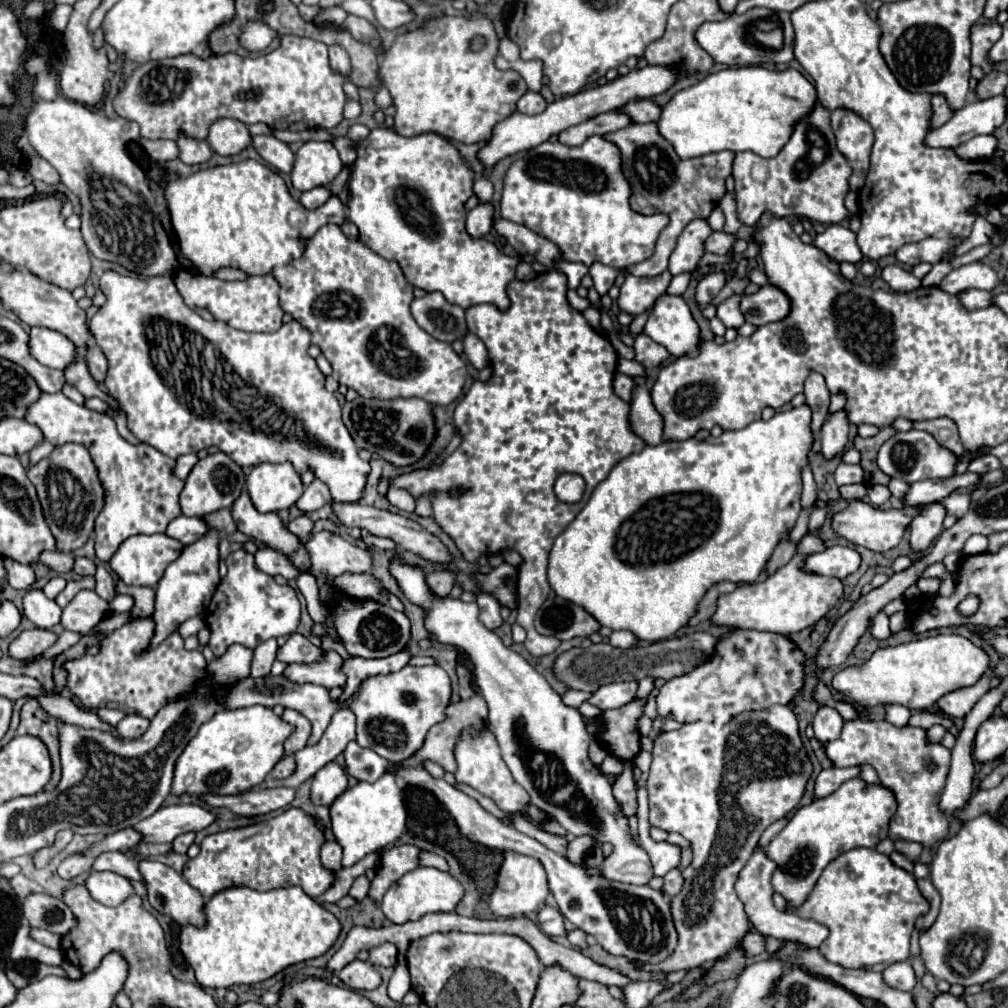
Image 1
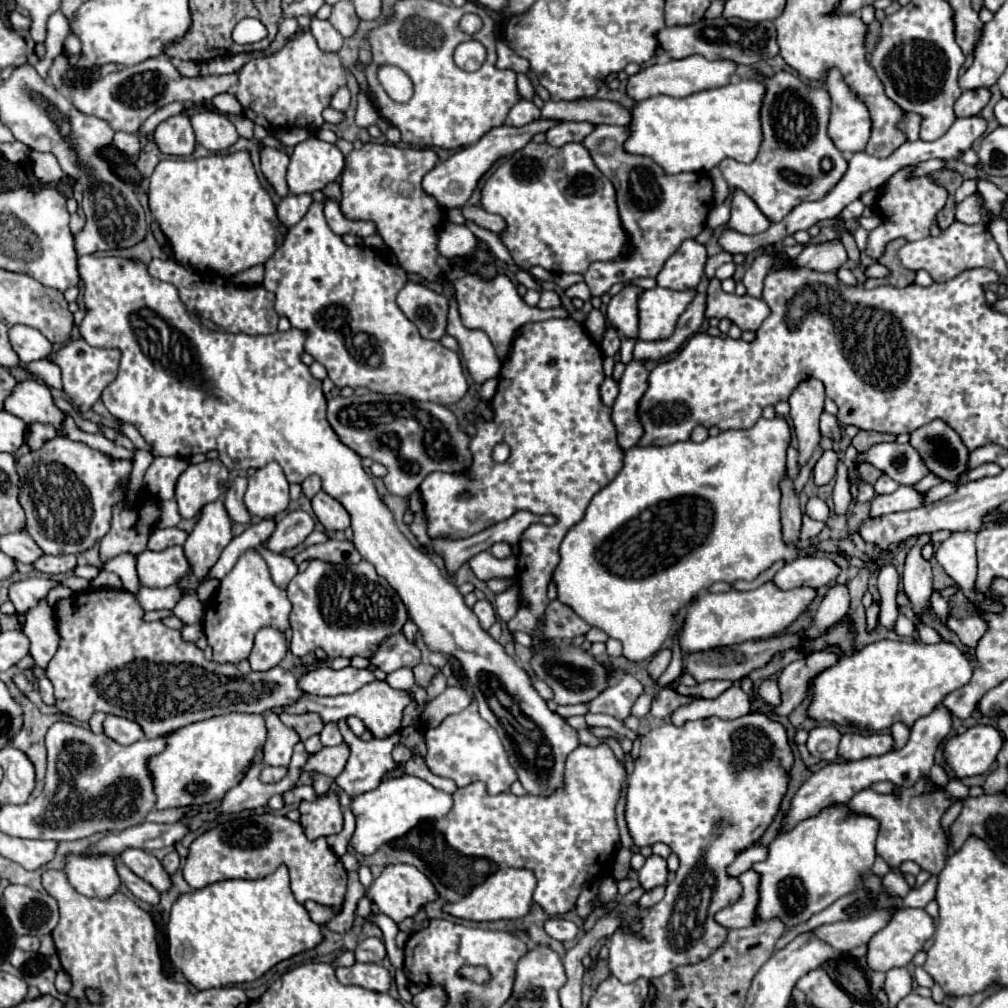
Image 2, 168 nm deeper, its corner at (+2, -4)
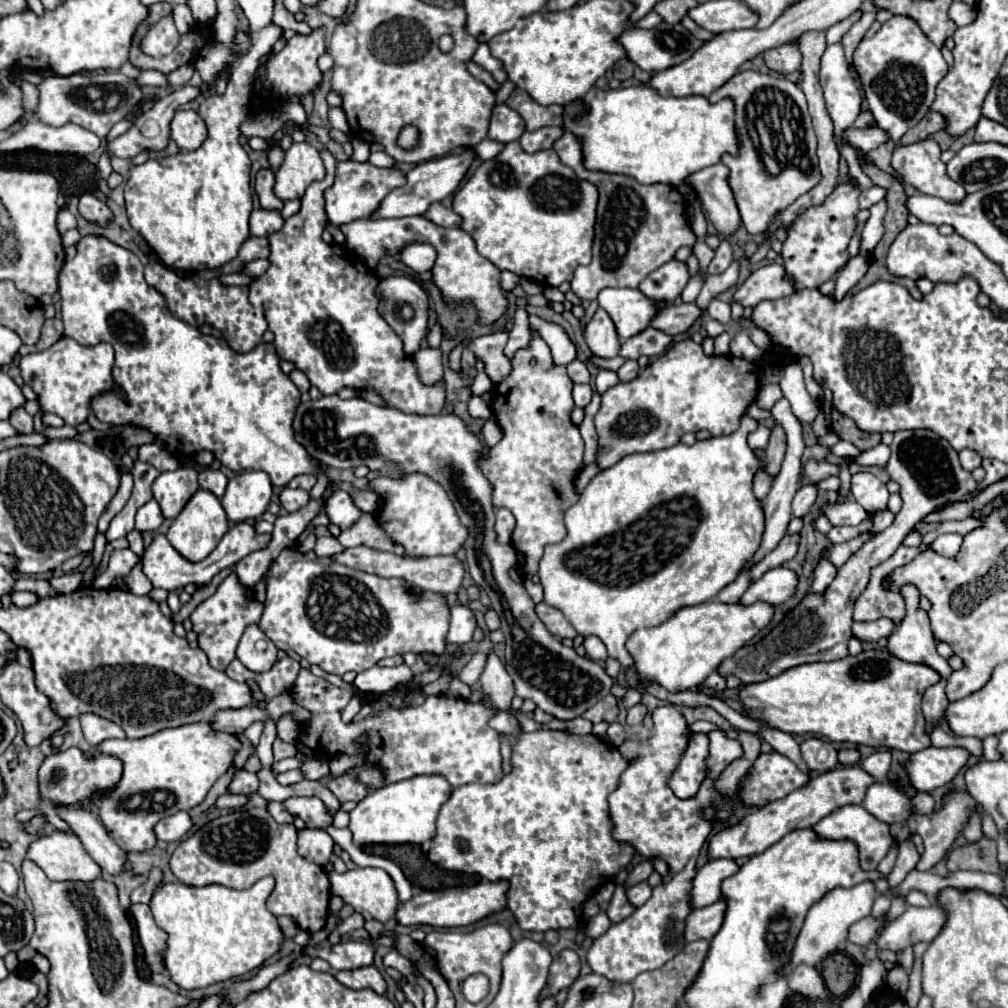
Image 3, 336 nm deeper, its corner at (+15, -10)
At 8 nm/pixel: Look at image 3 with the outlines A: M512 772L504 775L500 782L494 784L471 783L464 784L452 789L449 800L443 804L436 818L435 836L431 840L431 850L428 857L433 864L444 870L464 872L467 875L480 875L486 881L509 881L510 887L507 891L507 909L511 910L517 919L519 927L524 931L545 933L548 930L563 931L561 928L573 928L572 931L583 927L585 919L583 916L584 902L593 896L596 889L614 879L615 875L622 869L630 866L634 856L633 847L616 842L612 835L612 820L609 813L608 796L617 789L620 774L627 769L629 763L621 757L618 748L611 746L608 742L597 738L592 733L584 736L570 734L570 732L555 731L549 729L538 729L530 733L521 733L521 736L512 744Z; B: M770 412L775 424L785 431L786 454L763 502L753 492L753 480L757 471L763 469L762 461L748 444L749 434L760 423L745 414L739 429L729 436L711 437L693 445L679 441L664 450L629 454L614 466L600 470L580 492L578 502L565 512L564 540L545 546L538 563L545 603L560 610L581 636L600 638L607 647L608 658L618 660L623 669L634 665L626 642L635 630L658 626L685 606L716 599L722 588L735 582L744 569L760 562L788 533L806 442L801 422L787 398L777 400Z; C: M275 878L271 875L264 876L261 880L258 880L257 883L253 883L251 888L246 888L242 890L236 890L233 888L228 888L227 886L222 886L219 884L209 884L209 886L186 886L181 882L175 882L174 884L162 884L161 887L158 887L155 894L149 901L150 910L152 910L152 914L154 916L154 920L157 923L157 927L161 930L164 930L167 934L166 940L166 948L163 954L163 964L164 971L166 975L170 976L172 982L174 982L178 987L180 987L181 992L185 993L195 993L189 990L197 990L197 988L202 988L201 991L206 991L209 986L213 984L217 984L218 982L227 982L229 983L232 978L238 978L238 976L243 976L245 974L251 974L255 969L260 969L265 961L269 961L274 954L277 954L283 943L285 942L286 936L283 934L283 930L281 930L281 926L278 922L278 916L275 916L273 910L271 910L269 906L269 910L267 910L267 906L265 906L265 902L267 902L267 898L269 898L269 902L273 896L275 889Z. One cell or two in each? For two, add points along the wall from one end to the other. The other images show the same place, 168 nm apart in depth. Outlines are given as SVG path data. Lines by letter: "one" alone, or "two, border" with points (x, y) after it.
A: one
B: two, border (763, 502), (761, 510), (764, 514), (764, 529), (760, 544), (745, 564), (745, 568)
C: one

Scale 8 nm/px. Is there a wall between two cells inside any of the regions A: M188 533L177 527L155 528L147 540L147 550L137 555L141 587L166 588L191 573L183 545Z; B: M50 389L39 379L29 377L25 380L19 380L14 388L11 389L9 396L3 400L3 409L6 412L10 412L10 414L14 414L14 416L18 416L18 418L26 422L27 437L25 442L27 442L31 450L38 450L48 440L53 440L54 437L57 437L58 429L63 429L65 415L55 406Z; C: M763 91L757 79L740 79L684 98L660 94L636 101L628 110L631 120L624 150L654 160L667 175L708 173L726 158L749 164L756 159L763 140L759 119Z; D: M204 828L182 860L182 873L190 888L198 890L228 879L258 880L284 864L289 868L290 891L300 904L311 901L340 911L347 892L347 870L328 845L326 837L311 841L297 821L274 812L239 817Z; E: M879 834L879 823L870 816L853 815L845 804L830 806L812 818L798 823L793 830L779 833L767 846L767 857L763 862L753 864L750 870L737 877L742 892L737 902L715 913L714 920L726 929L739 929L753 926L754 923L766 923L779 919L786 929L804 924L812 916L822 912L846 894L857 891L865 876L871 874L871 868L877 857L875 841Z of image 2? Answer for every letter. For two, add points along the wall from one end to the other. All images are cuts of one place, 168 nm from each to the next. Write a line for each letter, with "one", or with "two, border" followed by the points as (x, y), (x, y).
A: two, border (182, 545), (175, 544), (157, 552), (147, 550)
B: two, border (27, 425), (32, 420), (39, 420), (42, 423), (51, 423), (57, 429)
C: one
D: one
E: two, border (751, 869), (758, 875), (757, 903), (754, 906), (756, 921)

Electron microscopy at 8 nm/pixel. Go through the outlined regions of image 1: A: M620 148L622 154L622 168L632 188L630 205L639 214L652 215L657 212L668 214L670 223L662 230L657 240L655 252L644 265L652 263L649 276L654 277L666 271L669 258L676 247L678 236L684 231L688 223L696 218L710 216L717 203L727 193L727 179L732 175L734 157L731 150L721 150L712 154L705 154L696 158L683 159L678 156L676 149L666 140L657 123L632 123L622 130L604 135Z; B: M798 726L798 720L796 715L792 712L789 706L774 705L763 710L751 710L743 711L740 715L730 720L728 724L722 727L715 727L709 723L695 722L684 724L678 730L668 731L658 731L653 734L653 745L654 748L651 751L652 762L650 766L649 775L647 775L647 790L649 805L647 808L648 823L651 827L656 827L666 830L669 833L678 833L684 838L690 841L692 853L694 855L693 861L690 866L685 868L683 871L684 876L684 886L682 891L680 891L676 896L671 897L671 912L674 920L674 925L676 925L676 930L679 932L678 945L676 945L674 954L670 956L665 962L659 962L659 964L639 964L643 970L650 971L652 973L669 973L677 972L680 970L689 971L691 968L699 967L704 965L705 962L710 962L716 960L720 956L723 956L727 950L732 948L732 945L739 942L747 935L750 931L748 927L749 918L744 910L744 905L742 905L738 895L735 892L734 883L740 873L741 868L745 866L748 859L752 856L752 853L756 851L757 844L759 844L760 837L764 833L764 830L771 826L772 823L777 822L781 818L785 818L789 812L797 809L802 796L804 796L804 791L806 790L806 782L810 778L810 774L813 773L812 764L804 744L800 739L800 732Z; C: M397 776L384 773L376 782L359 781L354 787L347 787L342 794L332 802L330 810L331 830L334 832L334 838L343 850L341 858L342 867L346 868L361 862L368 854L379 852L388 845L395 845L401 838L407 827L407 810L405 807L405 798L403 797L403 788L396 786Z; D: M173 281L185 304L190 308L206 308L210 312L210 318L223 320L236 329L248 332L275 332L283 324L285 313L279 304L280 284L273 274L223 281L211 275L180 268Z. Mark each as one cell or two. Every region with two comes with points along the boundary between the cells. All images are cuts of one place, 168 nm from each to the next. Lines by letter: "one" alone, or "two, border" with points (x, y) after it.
A: one
B: one
C: one
D: one

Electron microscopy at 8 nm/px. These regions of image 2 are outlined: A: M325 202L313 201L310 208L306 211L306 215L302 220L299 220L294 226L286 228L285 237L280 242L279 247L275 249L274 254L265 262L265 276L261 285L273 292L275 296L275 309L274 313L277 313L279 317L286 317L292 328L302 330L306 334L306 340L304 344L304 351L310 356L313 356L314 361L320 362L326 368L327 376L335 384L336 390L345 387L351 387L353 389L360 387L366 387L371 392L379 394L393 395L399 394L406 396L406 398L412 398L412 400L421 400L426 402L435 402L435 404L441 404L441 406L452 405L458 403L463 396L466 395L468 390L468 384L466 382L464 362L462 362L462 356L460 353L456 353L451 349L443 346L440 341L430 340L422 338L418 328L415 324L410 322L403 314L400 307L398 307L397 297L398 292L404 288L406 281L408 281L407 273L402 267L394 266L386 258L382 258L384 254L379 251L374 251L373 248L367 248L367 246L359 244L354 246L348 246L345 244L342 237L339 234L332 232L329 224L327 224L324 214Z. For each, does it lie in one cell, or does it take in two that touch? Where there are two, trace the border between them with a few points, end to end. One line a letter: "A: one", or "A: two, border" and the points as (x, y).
A: one

